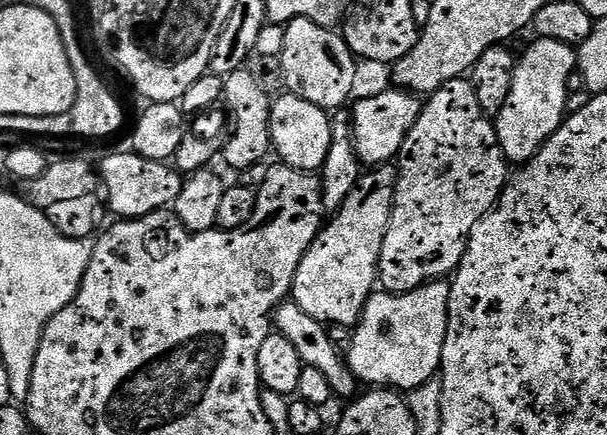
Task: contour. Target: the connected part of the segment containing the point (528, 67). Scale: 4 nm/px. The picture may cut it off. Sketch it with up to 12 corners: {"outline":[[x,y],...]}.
{"outline":[[538,37],[493,119],[503,155],[528,163],[563,124],[576,48]]}

